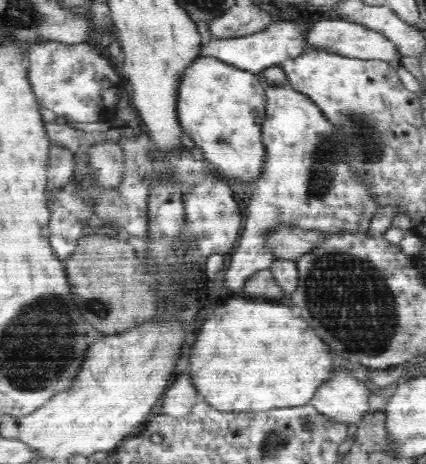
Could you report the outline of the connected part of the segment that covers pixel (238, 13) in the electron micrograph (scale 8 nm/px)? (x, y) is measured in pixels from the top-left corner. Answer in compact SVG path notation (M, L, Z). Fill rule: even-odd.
M234 5L209 22L209 31L213 39L232 39L260 32L270 24L272 16L264 9Z

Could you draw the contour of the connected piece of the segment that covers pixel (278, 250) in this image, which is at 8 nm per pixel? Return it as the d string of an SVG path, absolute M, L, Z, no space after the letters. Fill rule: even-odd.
M280 226L268 232L266 243L277 259L295 260L309 253L312 248L316 248L329 235L326 231Z

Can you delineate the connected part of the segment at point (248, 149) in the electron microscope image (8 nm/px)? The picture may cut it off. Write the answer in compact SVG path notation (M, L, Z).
M198 57L190 63L190 68L182 74L180 88L177 91L178 121L183 132L202 148L204 158L219 177L224 180L238 180L250 183L252 188L260 180L265 166L265 145L262 138L262 124L266 117L267 96L254 73L245 72L240 68L231 67L231 64L214 58Z

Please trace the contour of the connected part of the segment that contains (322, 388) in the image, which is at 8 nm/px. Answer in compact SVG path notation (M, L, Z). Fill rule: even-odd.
M334 368L333 375L318 387L311 403L332 421L356 423L369 411L370 394L365 383L357 380L350 371Z

